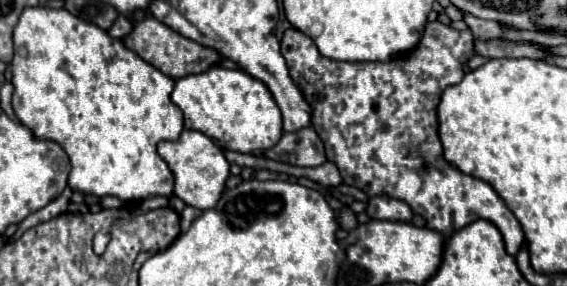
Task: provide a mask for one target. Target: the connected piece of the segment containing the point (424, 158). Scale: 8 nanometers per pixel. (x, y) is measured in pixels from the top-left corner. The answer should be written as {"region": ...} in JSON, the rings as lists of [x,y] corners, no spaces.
{"region":[[[439,21],[427,23],[421,43],[417,45],[417,57],[403,57],[403,61],[365,61],[365,63],[349,63],[335,61],[323,57],[313,39],[307,37],[299,29],[287,29],[281,39],[281,55],[287,61],[289,75],[295,85],[301,89],[305,101],[313,109],[313,127],[321,137],[327,159],[331,159],[343,177],[345,185],[357,187],[367,195],[387,195],[393,199],[401,199],[411,205],[411,209],[425,217],[429,227],[441,233],[455,233],[465,227],[465,215],[471,215],[471,221],[485,219],[493,223],[507,245],[507,253],[517,255],[525,235],[517,221],[517,217],[507,209],[495,189],[471,175],[461,173],[457,167],[447,165],[443,159],[443,145],[439,139],[439,115],[437,107],[441,103],[441,95],[449,85],[455,85],[463,79],[463,67],[475,55],[471,31],[457,31]]]}

